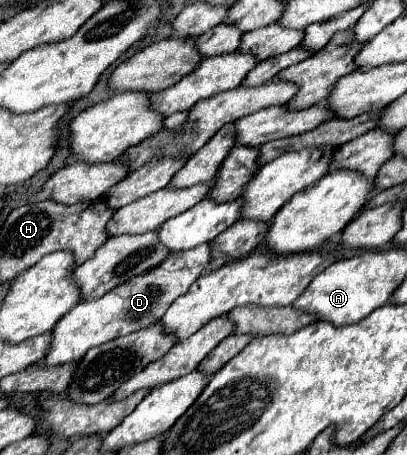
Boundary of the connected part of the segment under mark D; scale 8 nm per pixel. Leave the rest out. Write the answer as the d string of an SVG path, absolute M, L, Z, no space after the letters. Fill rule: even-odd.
M208 242L200 244L196 248L190 248L190 250L172 252L160 266L148 270L146 274L126 280L124 284L116 286L102 298L90 300L90 302L88 300L80 302L52 330L54 340L48 350L48 356L44 358L44 364L56 366L56 364L66 364L66 362L78 362L84 358L84 354L90 348L100 346L118 336L132 334L136 330L142 330L142 328L158 322L166 314L170 304L178 296L186 294L188 288L202 276L202 272L210 264L210 254L212 254L212 248Z

